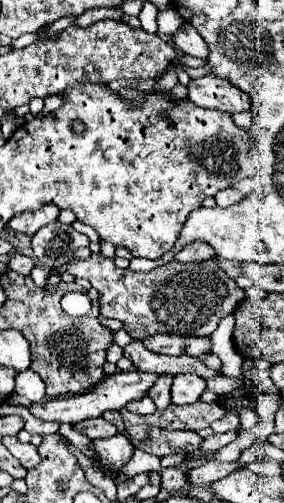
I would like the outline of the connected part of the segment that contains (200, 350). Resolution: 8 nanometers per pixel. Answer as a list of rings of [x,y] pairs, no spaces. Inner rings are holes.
[[[156,334],[144,340],[144,346],[158,354],[170,354],[170,356],[194,356],[200,358],[212,350],[212,340],[208,336],[194,338],[194,336],[168,336],[168,334]]]

